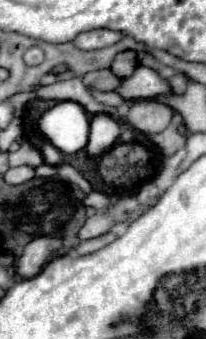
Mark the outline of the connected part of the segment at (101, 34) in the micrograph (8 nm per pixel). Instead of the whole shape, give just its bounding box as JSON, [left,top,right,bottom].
[75,29,123,51]

